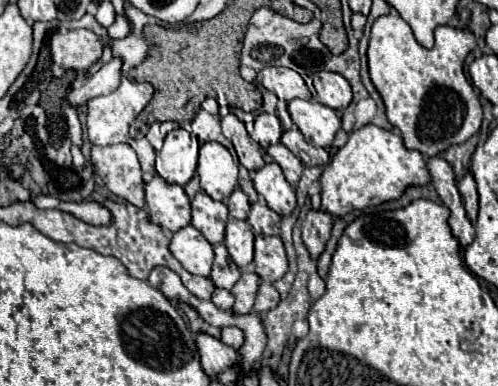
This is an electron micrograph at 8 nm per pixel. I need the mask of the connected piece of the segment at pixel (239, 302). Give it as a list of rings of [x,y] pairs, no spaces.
[[[242,272],[240,280],[234,284],[232,292],[236,296],[236,304],[234,304],[234,312],[238,314],[248,314],[254,306],[254,298],[256,298],[256,292],[258,292],[258,274],[256,272]]]

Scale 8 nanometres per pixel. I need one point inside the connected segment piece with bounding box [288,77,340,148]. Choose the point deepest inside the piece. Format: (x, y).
(319, 124)

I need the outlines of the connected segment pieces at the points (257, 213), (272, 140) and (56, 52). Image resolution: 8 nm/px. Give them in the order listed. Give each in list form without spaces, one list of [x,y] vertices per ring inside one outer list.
[[[264,202],[252,204],[252,210],[250,210],[250,214],[248,214],[248,222],[250,222],[252,228],[256,230],[256,234],[280,236],[280,221],[281,216],[270,210]]]
[[[260,112],[254,120],[254,134],[252,138],[268,148],[270,144],[278,144],[280,142],[280,136],[282,136],[282,126],[280,126],[280,120],[274,116],[274,114],[266,114],[266,112]]]
[[[60,30],[50,38],[54,64],[84,74],[100,56],[102,42],[90,30]]]

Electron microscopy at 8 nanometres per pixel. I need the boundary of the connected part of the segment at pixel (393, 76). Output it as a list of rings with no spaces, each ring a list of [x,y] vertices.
[[[398,14],[380,16],[372,24],[372,34],[370,34],[370,44],[368,44],[370,78],[372,78],[374,88],[384,100],[388,122],[400,130],[404,138],[404,146],[408,150],[418,150],[422,156],[432,158],[448,150],[450,146],[466,142],[472,134],[480,130],[482,106],[472,84],[464,76],[464,58],[474,50],[474,46],[476,46],[474,34],[464,28],[438,26],[436,44],[432,50],[426,50],[416,42],[410,26]]]

